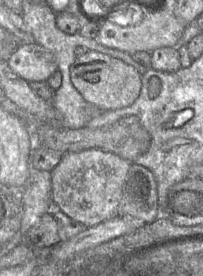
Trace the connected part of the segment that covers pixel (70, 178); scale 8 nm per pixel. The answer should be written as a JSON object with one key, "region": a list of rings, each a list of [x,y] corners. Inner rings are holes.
{"region":[[[100,149],[65,153],[51,171],[51,200],[60,211],[88,228],[99,225],[118,215],[131,164],[114,153]]]}

